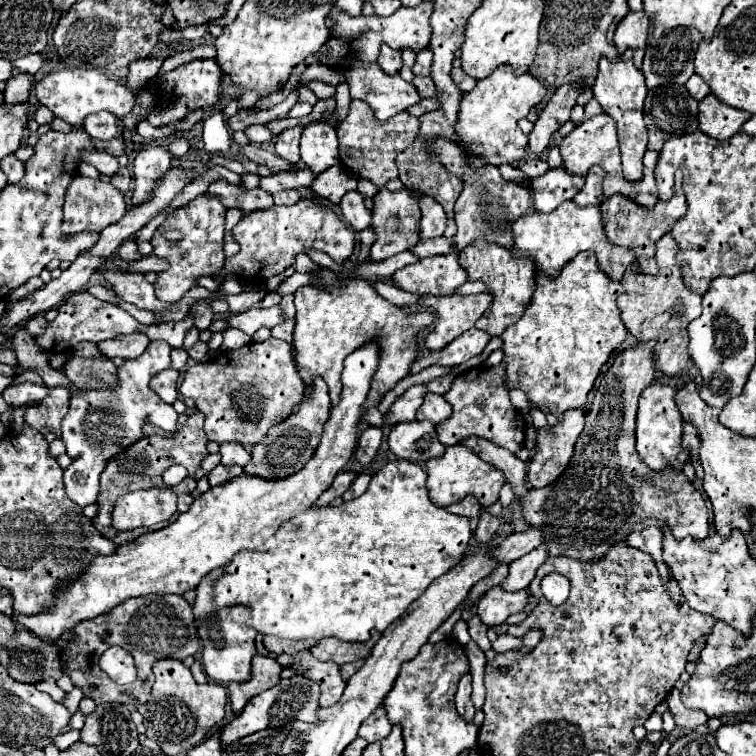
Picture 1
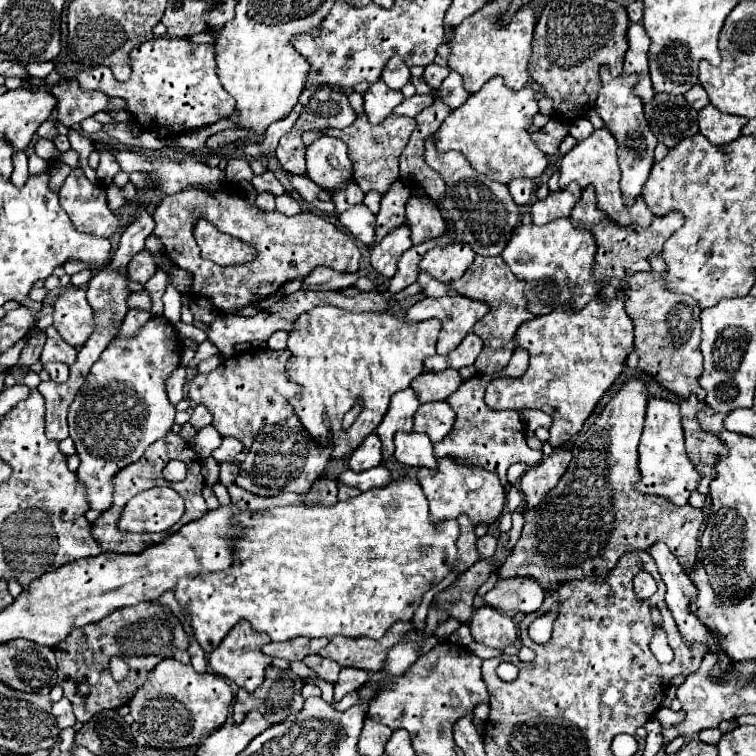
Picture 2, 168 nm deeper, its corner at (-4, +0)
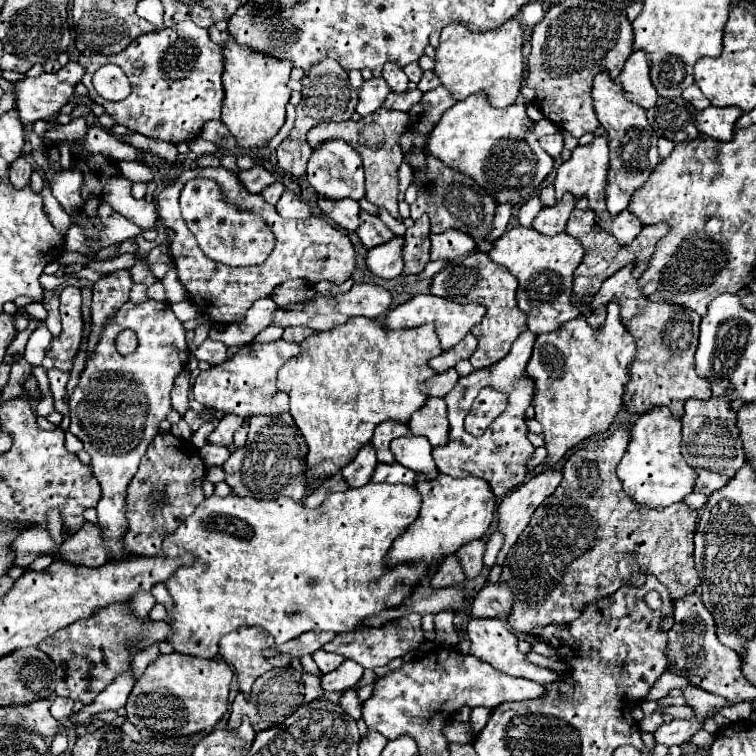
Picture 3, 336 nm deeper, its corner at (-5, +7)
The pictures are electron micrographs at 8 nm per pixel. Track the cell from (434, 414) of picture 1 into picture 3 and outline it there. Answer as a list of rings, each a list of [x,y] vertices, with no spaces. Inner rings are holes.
[[[429,398],[421,410],[413,412],[409,420],[411,434],[425,436],[431,446],[443,446],[447,442],[449,434],[449,422],[447,422],[447,406],[443,398]]]

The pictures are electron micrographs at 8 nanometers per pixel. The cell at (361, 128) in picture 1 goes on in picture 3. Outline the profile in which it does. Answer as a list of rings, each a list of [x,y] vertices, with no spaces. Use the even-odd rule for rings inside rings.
[[[383,107],[376,110],[361,120],[349,120],[349,122],[321,122],[313,130],[309,130],[307,138],[311,146],[319,146],[321,142],[329,138],[343,138],[347,144],[351,144],[363,158],[365,166],[365,198],[377,206],[383,206],[389,210],[389,214],[397,212],[397,194],[399,194],[399,182],[397,182],[397,168],[403,162],[403,152],[397,142],[401,134],[405,132],[405,126],[409,126],[409,114],[407,112],[395,112]]]

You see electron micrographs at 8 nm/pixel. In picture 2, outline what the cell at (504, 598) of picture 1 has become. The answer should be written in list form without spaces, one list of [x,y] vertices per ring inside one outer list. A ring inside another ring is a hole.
[[[486,605],[476,609],[470,621],[470,633],[474,641],[484,643],[492,649],[500,649],[500,651],[514,645],[518,639],[516,623],[510,617],[504,617],[502,613],[488,609]]]

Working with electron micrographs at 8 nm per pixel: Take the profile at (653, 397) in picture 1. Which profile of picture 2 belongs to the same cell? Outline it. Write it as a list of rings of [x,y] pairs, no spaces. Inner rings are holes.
[[[650,399],[648,409],[646,409],[646,425],[640,437],[640,447],[638,447],[640,459],[638,459],[638,469],[640,469],[640,481],[636,489],[646,495],[656,495],[664,497],[674,505],[686,505],[690,493],[698,487],[700,475],[696,473],[694,465],[690,463],[686,449],[684,449],[684,433],[680,425],[680,411],[678,405],[672,401],[664,399]]]

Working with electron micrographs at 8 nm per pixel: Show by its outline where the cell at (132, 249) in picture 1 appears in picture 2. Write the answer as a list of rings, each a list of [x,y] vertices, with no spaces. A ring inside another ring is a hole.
[[[146,249],[136,253],[136,257],[132,257],[132,261],[128,263],[128,277],[136,283],[144,285],[154,273],[156,273],[156,261],[152,253]]]

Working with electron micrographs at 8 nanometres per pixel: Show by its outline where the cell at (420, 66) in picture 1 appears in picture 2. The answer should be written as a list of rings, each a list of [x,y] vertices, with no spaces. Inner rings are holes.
[[[432,63],[432,65],[428,65],[426,71],[424,71],[424,79],[426,79],[426,83],[436,91],[436,89],[440,87],[440,83],[448,77],[448,73],[450,73],[448,67],[438,67],[436,63]]]

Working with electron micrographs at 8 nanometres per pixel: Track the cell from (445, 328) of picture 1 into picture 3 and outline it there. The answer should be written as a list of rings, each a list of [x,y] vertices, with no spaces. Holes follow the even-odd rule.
[[[417,294],[415,298],[411,298],[409,302],[405,304],[399,304],[395,310],[387,312],[387,318],[385,318],[385,326],[387,328],[413,328],[413,326],[421,326],[425,322],[435,322],[435,330],[437,330],[437,336],[441,340],[441,348],[443,350],[449,350],[453,348],[455,344],[459,344],[467,334],[469,330],[481,322],[485,314],[485,306],[481,304],[475,304],[475,302],[469,302],[469,304],[459,304],[455,300],[449,300],[449,298],[439,298],[439,296],[433,296],[433,294]]]

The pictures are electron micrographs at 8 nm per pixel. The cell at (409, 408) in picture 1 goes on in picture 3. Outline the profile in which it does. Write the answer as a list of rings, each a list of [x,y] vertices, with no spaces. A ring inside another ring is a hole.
[[[385,420],[375,428],[373,434],[373,446],[377,450],[377,460],[385,462],[385,464],[393,464],[393,452],[389,450],[389,444],[393,438],[397,436],[407,436],[409,434],[409,426],[405,422],[393,422],[393,420]]]

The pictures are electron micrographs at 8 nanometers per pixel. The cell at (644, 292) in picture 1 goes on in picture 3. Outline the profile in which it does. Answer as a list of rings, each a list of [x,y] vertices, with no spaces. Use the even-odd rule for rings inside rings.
[[[625,266],[611,278],[607,278],[593,298],[593,308],[617,300],[621,306],[621,320],[637,342],[637,356],[629,366],[629,386],[625,386],[627,408],[633,412],[647,412],[653,406],[665,404],[673,412],[673,416],[681,418],[687,398],[711,398],[709,382],[705,382],[697,374],[693,360],[701,316],[685,306],[673,306],[669,302],[649,302],[649,298],[641,294],[641,286],[633,276],[633,268],[635,266]],[[633,398],[639,400],[635,402]]]

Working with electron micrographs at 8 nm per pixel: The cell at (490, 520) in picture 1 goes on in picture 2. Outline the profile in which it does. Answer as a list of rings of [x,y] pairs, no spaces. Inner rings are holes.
[[[484,535],[476,541],[476,549],[480,553],[480,559],[492,559],[494,551],[496,551],[496,543],[498,539],[494,535]]]

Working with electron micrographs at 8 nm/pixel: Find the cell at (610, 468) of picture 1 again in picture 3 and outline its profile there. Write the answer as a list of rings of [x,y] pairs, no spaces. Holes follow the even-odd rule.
[[[621,424],[611,436],[591,438],[583,448],[575,450],[563,466],[563,482],[535,510],[533,520],[523,530],[517,544],[513,544],[513,550],[509,550],[501,580],[509,582],[513,588],[515,606],[507,620],[515,634],[535,634],[551,622],[571,622],[581,614],[585,604],[613,594],[623,584],[641,586],[645,574],[655,574],[669,588],[673,600],[697,588],[699,574],[693,562],[693,536],[699,512],[685,502],[667,508],[637,506],[637,502],[623,492],[615,468],[629,446],[629,438],[631,426]]]

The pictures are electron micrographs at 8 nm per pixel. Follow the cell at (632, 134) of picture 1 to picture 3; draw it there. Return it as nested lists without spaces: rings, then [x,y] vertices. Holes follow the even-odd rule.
[[[601,72],[595,76],[593,82],[593,102],[597,110],[597,118],[601,126],[607,132],[609,138],[609,148],[611,148],[611,164],[609,164],[609,184],[605,188],[607,194],[607,208],[611,214],[619,214],[625,210],[631,202],[631,196],[637,188],[641,188],[651,170],[659,164],[659,154],[657,154],[657,134],[649,126],[645,110],[633,102],[629,102],[623,96],[623,86],[615,80],[609,78],[607,72]]]

